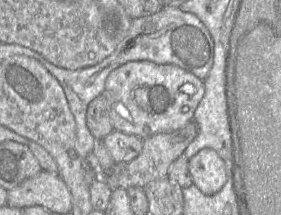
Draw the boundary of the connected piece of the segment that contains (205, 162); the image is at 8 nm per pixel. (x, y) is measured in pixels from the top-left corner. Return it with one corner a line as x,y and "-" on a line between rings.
201,149
189,159
188,167
193,184
204,195
213,196
226,184
225,162
213,149

